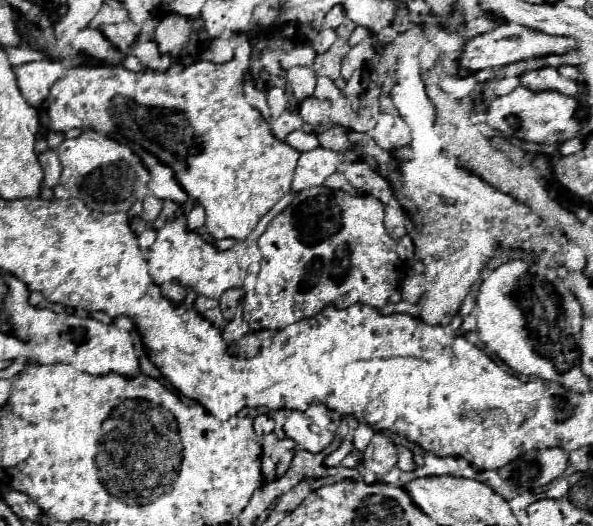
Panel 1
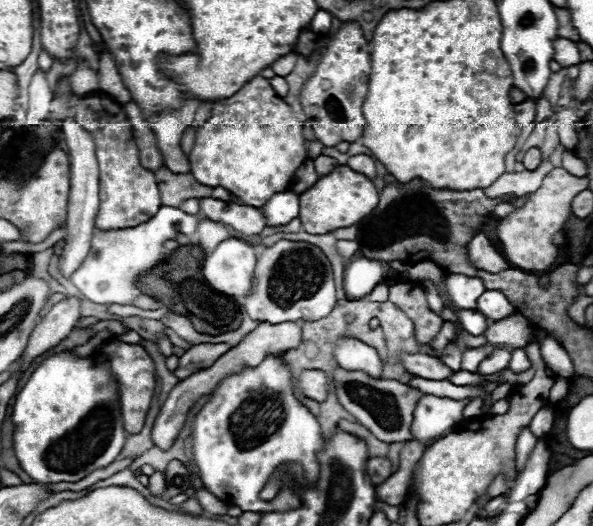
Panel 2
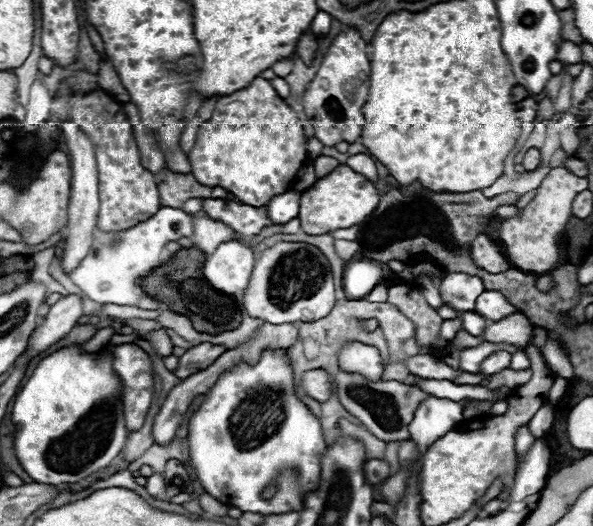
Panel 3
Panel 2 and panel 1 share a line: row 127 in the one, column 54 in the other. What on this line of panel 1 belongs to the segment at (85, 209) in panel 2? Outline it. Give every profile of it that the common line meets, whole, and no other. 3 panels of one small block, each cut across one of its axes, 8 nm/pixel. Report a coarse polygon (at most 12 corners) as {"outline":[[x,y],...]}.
{"outline":[[52,60],[14,66],[24,100],[36,108],[64,72]]}

